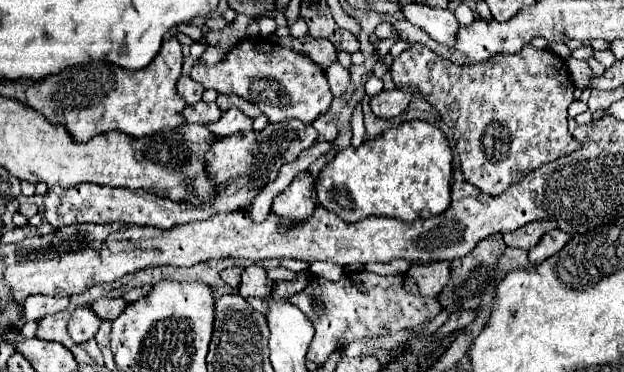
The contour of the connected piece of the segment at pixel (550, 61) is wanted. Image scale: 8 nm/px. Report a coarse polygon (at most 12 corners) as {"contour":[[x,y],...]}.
{"contour":[[414,44],[396,86],[454,132],[490,196],[582,146],[566,60],[526,44],[456,66]]}

